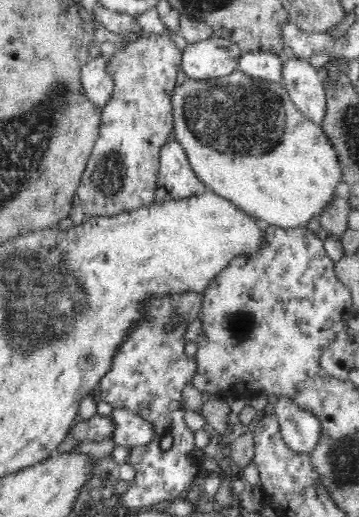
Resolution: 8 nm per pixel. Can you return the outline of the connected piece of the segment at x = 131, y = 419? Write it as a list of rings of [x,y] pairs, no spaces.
[[[129,408],[112,409],[113,420],[117,423],[117,430],[112,442],[124,447],[146,446],[157,436],[154,422],[140,416]]]

